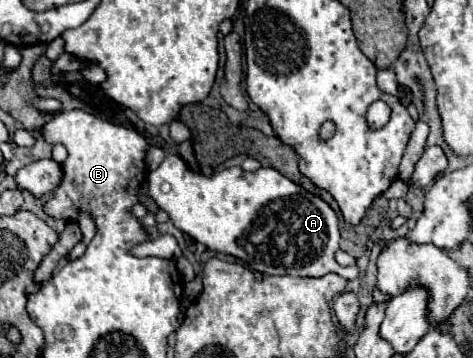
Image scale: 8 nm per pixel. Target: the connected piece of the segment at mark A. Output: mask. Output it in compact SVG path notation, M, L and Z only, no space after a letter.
M167 154L163 164L157 170L149 172L149 176L147 176L147 194L157 202L157 206L161 210L165 210L169 214L171 222L175 224L175 228L179 228L181 232L189 234L193 240L205 244L207 248L211 248L215 252L223 252L223 254L231 254L235 258L241 258L243 262L247 262L247 266L251 270L257 270L261 274L267 274L267 276L325 276L327 272L337 272L337 274L341 274L347 280L355 280L359 276L357 265L343 267L335 262L335 252L339 250L339 222L337 222L337 214L333 212L333 208L325 200L321 200L319 196L303 190L301 186L297 186L295 182L285 178L275 168L259 168L257 172L245 172L243 168L227 168L227 170L215 174L215 176L203 176L199 172L193 172L177 154Z

